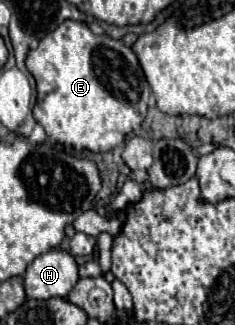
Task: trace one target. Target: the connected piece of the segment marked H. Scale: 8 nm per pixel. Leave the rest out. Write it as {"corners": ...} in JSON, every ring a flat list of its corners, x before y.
{"corners":[[46,251,38,255,24,273,24,289,28,297,50,299,66,297,78,281,78,267,66,251]]}

